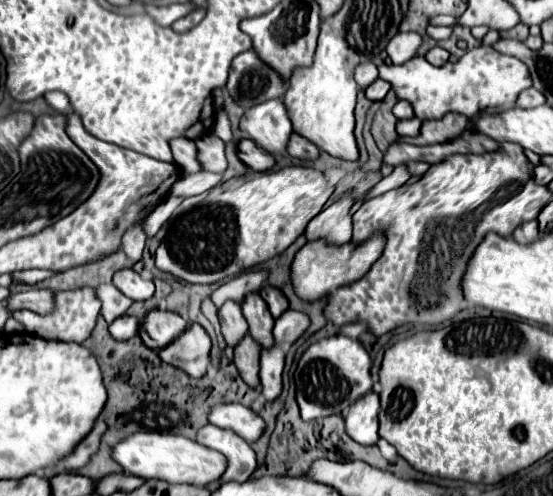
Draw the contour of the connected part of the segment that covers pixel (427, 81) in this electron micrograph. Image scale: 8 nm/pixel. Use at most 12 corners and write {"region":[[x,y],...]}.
{"region":[[490,46],[378,66],[420,120],[514,104],[532,86]]}

